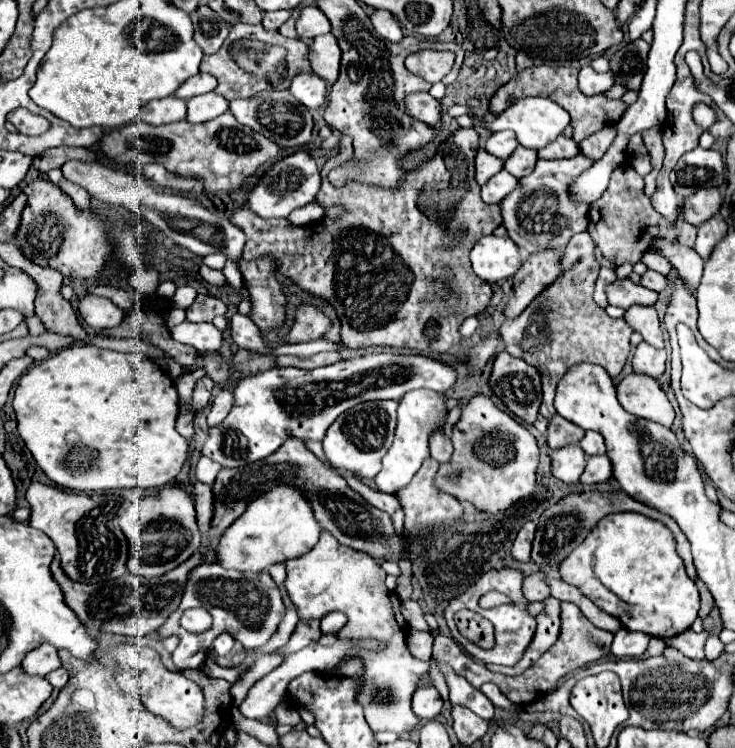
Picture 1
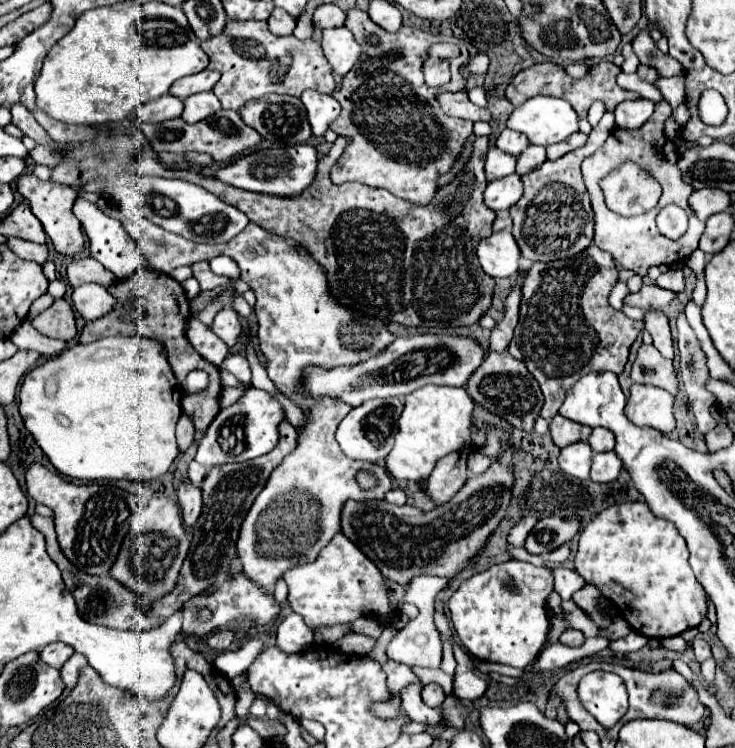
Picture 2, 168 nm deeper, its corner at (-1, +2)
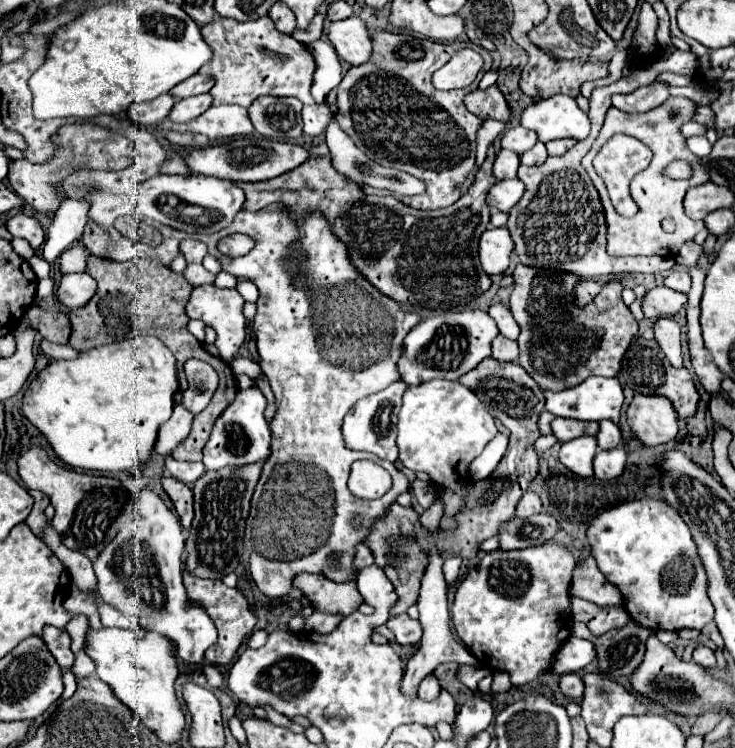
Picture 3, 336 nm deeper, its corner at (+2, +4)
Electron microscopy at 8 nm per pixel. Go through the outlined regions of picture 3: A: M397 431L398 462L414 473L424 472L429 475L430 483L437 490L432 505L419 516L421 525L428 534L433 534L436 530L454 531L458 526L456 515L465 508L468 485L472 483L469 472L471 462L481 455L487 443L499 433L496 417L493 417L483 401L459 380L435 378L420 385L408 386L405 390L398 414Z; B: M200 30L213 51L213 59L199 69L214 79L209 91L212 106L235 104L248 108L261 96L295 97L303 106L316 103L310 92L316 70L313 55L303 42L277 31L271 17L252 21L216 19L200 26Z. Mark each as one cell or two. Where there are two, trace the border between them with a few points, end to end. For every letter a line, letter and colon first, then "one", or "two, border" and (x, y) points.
A: two, border (436, 498), (442, 505), (443, 511), (438, 529)
B: one

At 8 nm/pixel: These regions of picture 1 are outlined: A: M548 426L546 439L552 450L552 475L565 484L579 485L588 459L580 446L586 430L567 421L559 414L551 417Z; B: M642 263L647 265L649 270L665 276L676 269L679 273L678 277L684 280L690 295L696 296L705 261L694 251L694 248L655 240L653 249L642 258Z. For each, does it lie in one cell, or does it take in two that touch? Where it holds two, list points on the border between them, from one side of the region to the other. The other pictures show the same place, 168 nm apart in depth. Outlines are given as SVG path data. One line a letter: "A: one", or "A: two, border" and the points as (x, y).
A: two, border (579, 444), (566, 444), (552, 450)
B: two, border (653, 249), (662, 254), (675, 268)

